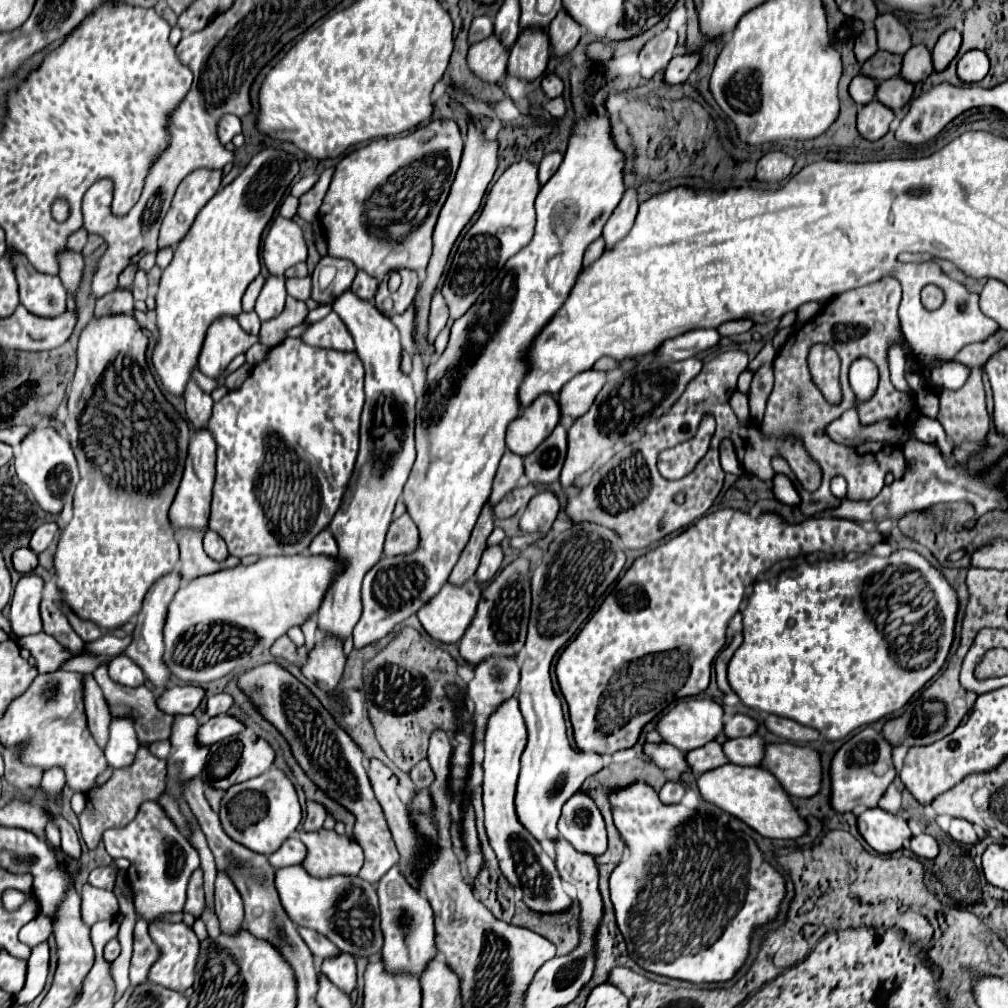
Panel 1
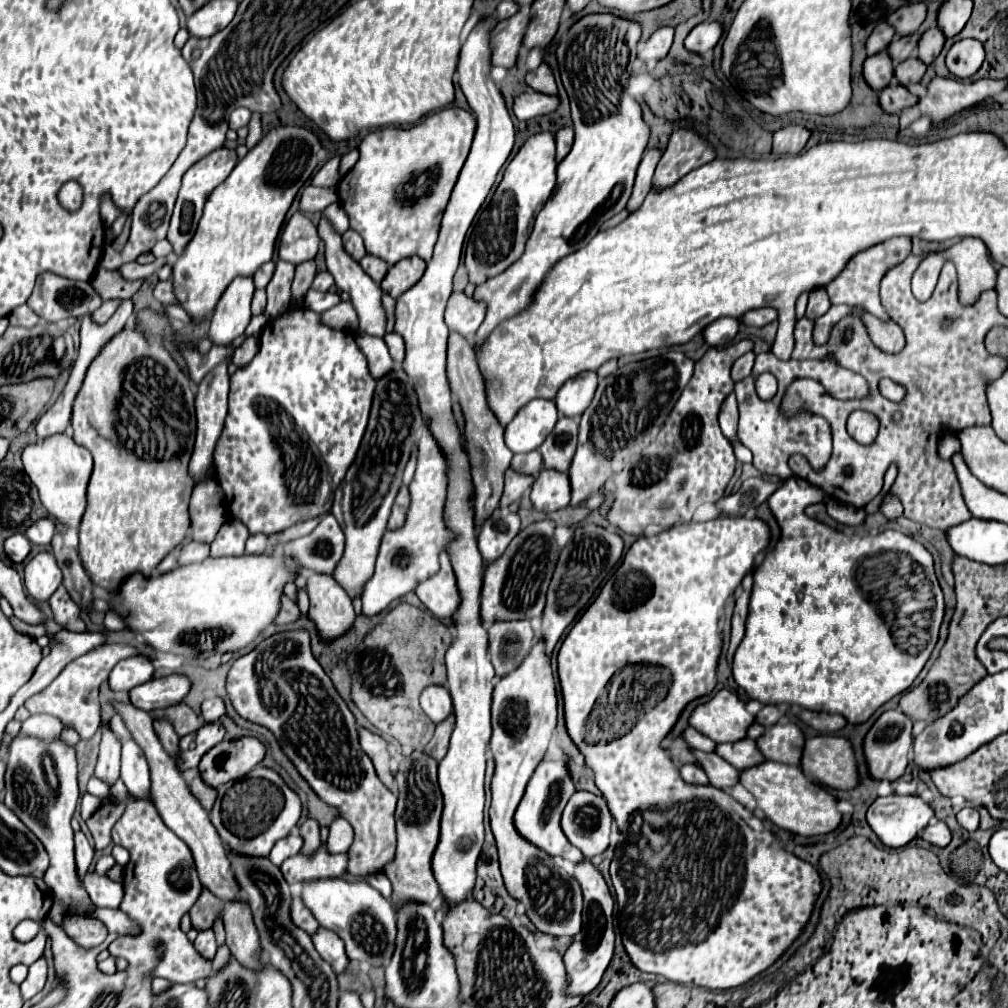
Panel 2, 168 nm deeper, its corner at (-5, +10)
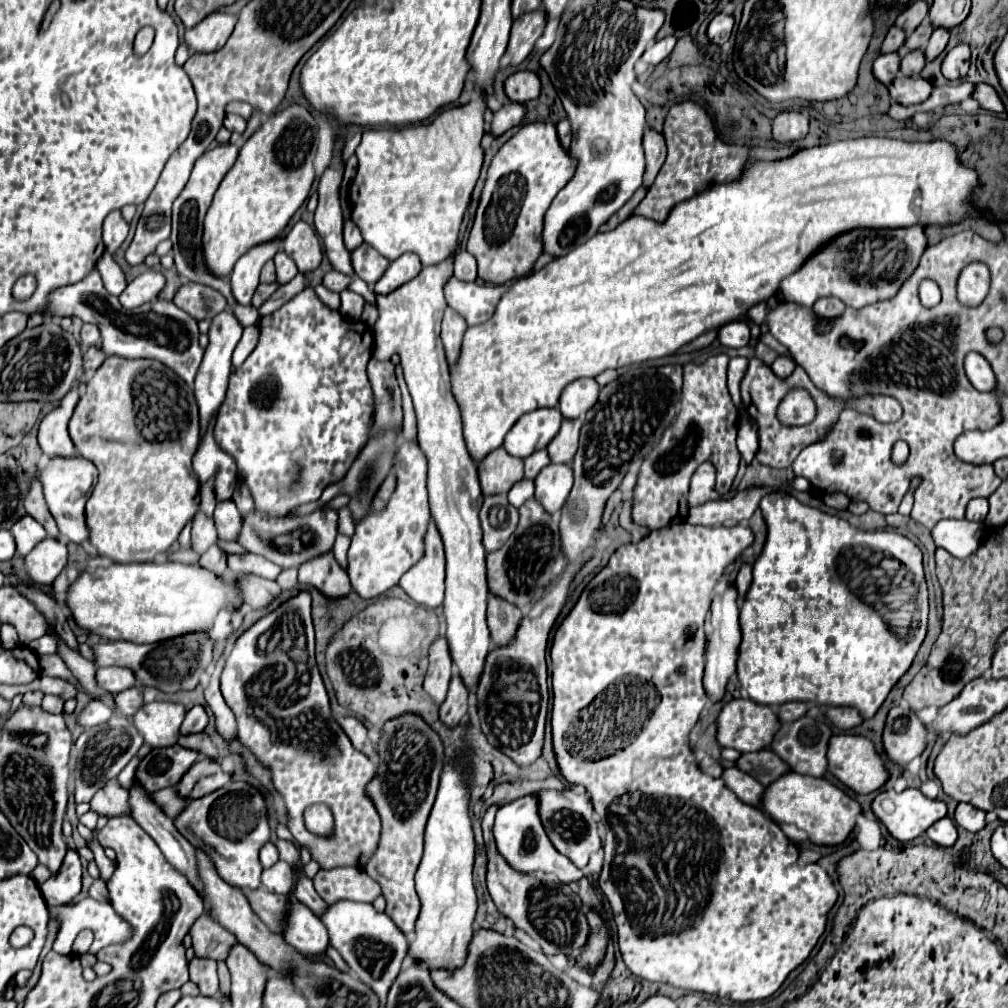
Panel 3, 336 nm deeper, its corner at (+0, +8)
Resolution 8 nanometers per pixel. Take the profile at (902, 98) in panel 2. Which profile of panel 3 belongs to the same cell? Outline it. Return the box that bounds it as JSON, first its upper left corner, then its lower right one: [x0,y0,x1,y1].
[890,76,932,106]

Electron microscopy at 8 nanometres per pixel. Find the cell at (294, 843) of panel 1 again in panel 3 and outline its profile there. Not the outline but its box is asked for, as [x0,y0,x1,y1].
[260,842,280,868]

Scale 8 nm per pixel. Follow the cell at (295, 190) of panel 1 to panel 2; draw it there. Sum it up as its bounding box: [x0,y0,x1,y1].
[311,156,341,188]

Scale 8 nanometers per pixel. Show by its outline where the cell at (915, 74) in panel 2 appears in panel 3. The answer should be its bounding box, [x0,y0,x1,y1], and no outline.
[900,50,926,76]

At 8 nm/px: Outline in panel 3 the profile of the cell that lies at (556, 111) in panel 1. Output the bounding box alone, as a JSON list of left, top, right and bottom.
[490,102,526,136]

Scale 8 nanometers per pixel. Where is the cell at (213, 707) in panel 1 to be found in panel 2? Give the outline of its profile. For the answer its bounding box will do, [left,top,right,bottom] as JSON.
[201,698,225,722]

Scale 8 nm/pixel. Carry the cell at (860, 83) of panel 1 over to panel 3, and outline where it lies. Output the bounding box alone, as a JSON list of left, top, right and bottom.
[874,52,900,84]

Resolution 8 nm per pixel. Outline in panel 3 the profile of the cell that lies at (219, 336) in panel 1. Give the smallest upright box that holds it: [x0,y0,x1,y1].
[230,240,280,306]

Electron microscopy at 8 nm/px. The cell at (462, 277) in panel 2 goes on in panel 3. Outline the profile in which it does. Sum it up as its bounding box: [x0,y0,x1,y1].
[454,250,476,282]

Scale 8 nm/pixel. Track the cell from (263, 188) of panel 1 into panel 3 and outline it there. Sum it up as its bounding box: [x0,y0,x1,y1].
[202,104,318,278]

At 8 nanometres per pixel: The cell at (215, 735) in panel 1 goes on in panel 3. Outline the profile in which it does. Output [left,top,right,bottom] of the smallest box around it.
[136,744,198,792]

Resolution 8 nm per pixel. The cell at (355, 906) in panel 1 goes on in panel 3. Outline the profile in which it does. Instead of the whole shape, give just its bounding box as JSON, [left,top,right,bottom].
[320,900,408,1004]

